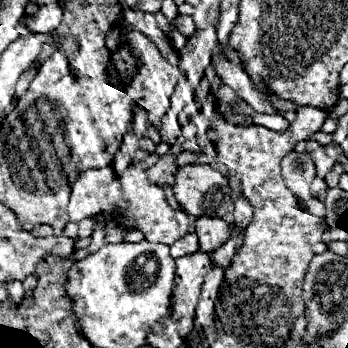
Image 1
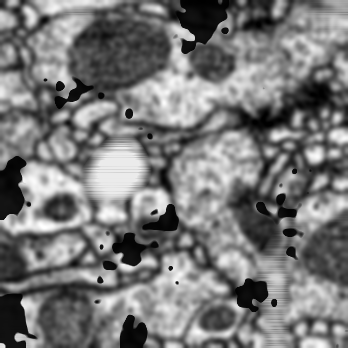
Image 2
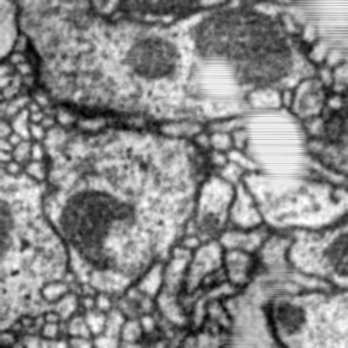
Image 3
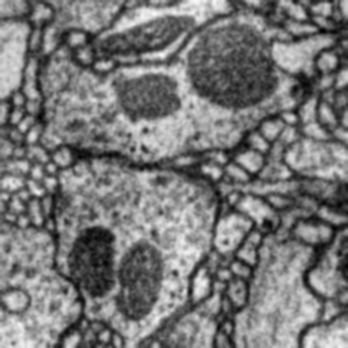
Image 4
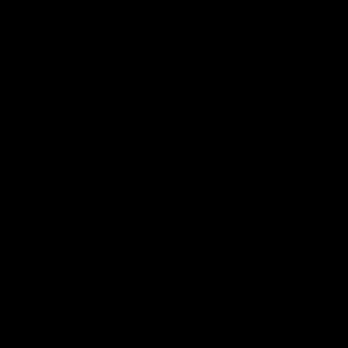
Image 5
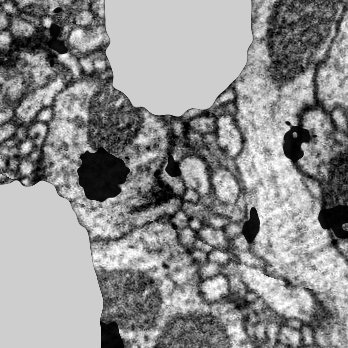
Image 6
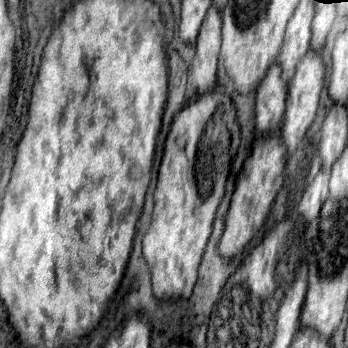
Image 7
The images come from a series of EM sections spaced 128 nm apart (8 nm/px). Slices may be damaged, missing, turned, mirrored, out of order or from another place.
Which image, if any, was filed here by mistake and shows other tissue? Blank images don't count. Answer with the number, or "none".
7

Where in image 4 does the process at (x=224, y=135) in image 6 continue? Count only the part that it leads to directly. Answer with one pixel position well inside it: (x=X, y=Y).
(x=247, y=254)

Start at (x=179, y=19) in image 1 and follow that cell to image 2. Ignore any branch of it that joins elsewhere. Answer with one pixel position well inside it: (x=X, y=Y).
(x=291, y=183)

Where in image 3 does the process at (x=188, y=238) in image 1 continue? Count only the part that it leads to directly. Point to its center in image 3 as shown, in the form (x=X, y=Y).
(x=248, y=242)

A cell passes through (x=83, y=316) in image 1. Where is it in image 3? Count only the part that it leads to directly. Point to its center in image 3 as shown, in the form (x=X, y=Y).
(x=285, y=202)

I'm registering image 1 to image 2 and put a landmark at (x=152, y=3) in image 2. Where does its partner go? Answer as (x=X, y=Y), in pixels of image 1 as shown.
(x=12, y=88)

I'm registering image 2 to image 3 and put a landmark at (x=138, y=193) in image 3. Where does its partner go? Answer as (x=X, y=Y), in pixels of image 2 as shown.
(x=219, y=203)

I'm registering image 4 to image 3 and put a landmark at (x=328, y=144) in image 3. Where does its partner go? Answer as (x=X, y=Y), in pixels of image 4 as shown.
(x=334, y=168)

